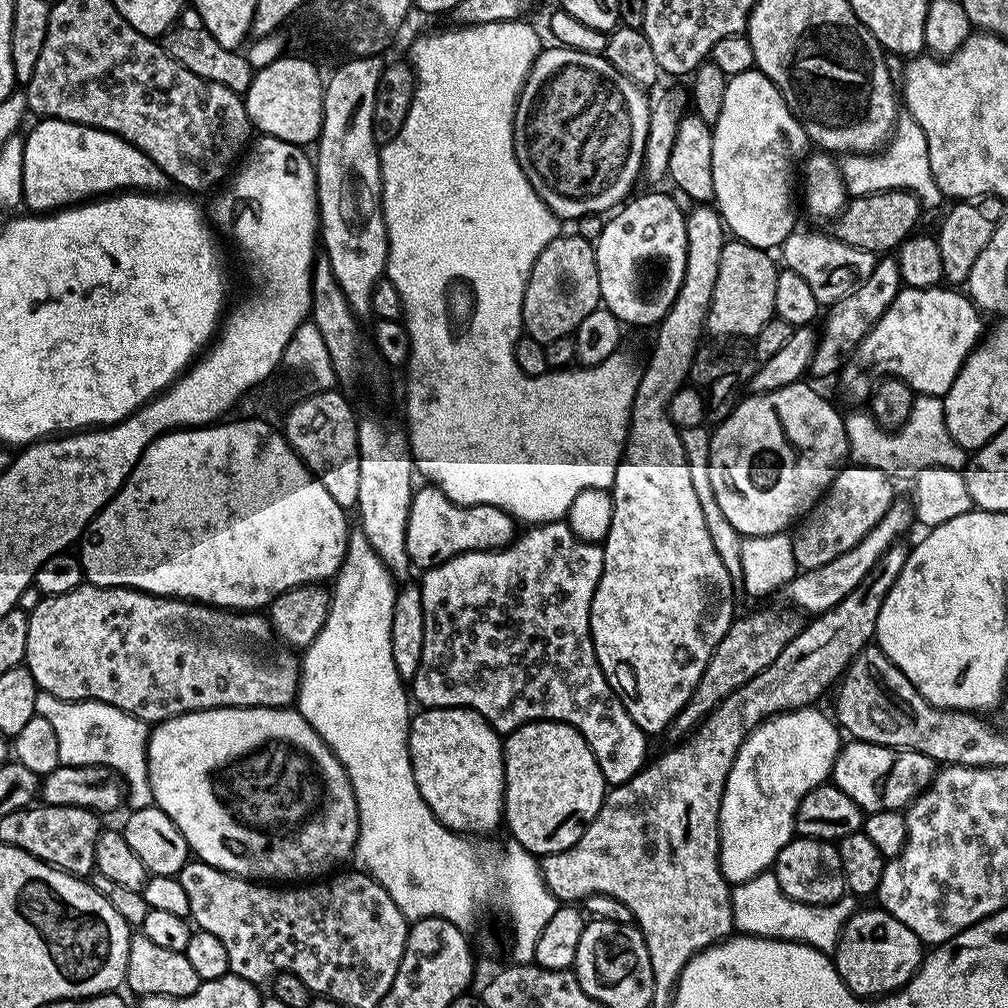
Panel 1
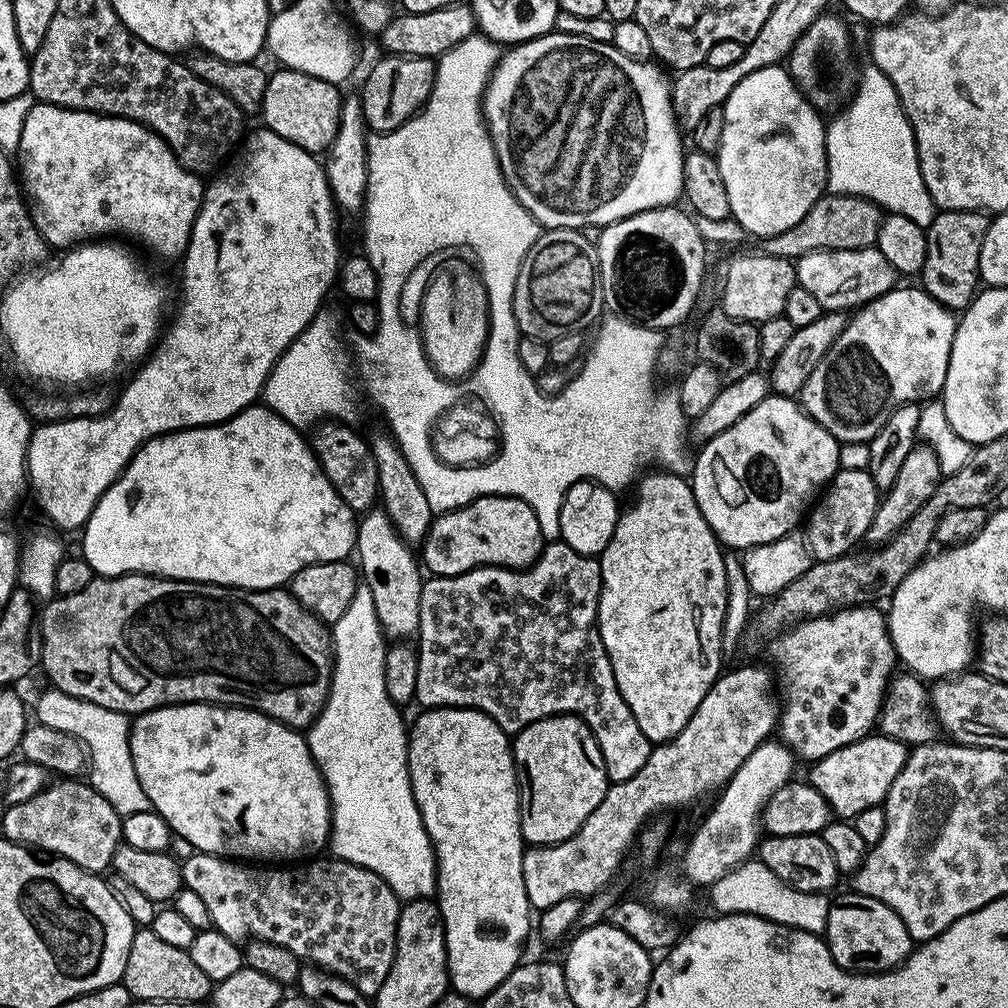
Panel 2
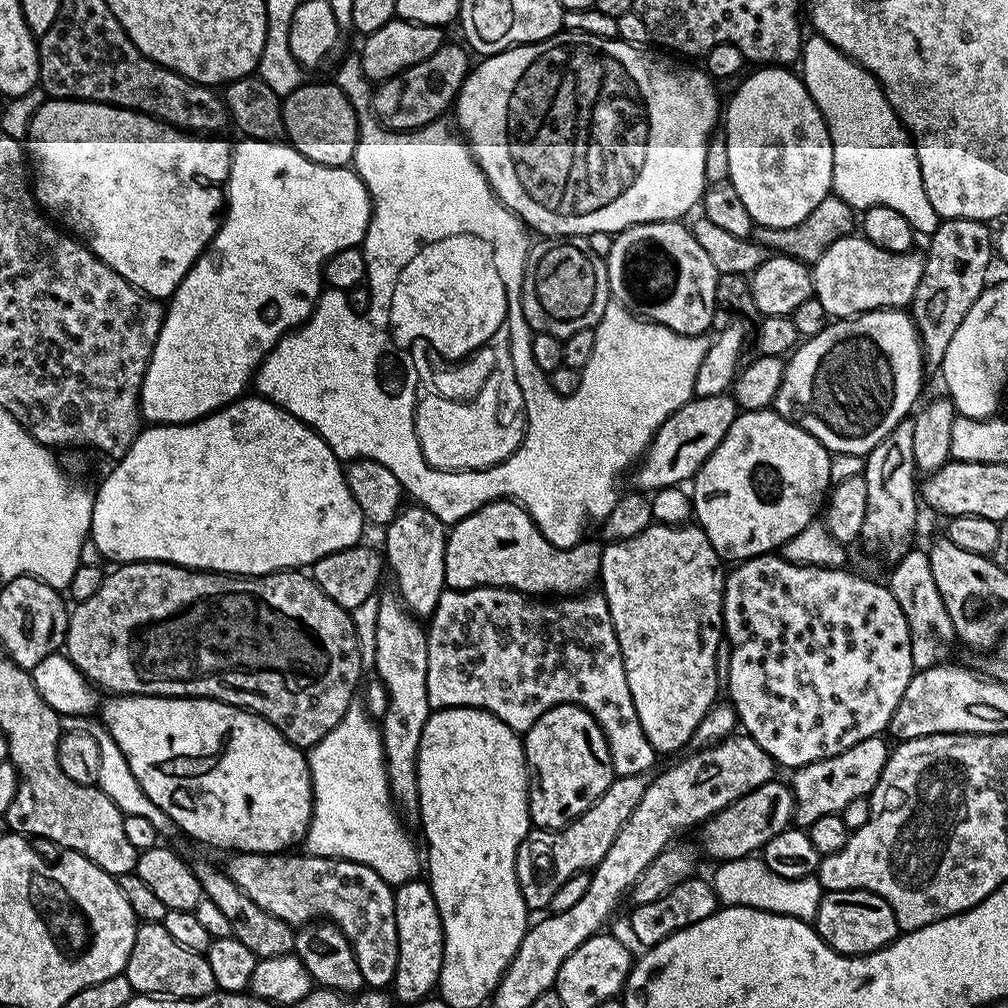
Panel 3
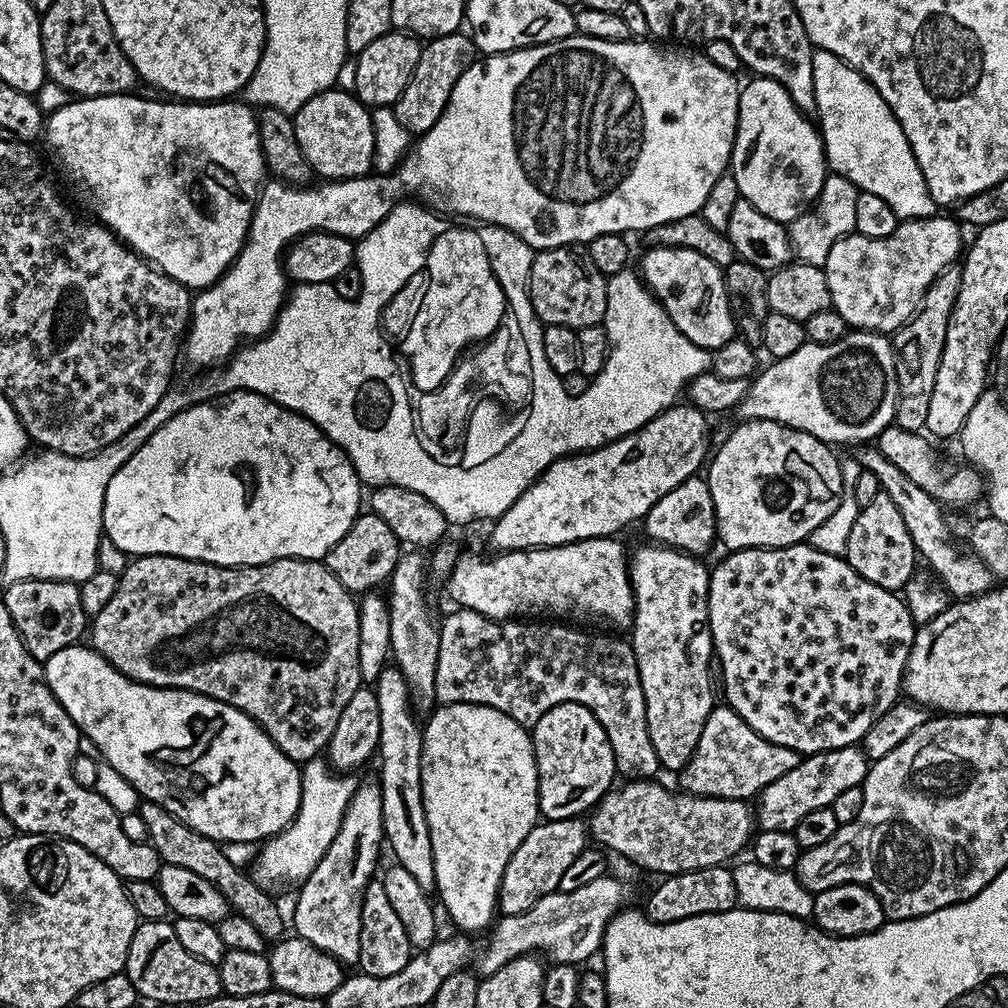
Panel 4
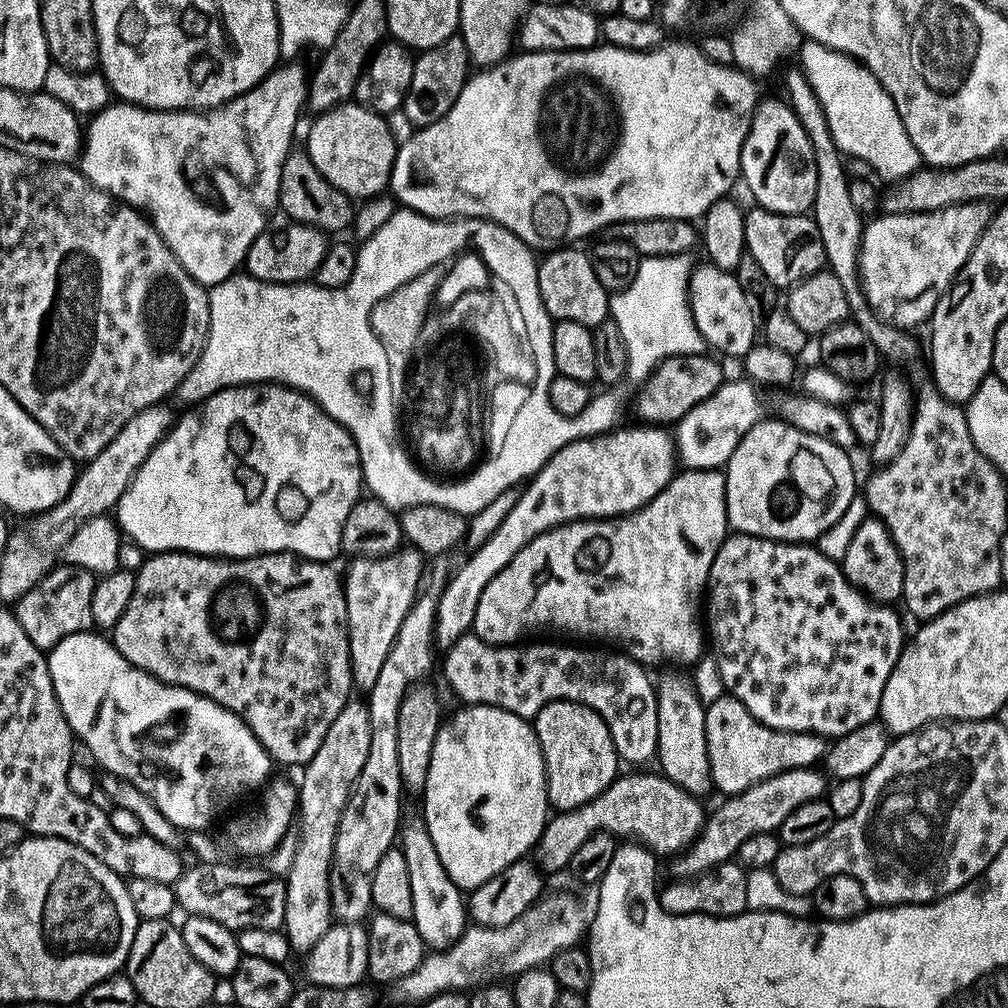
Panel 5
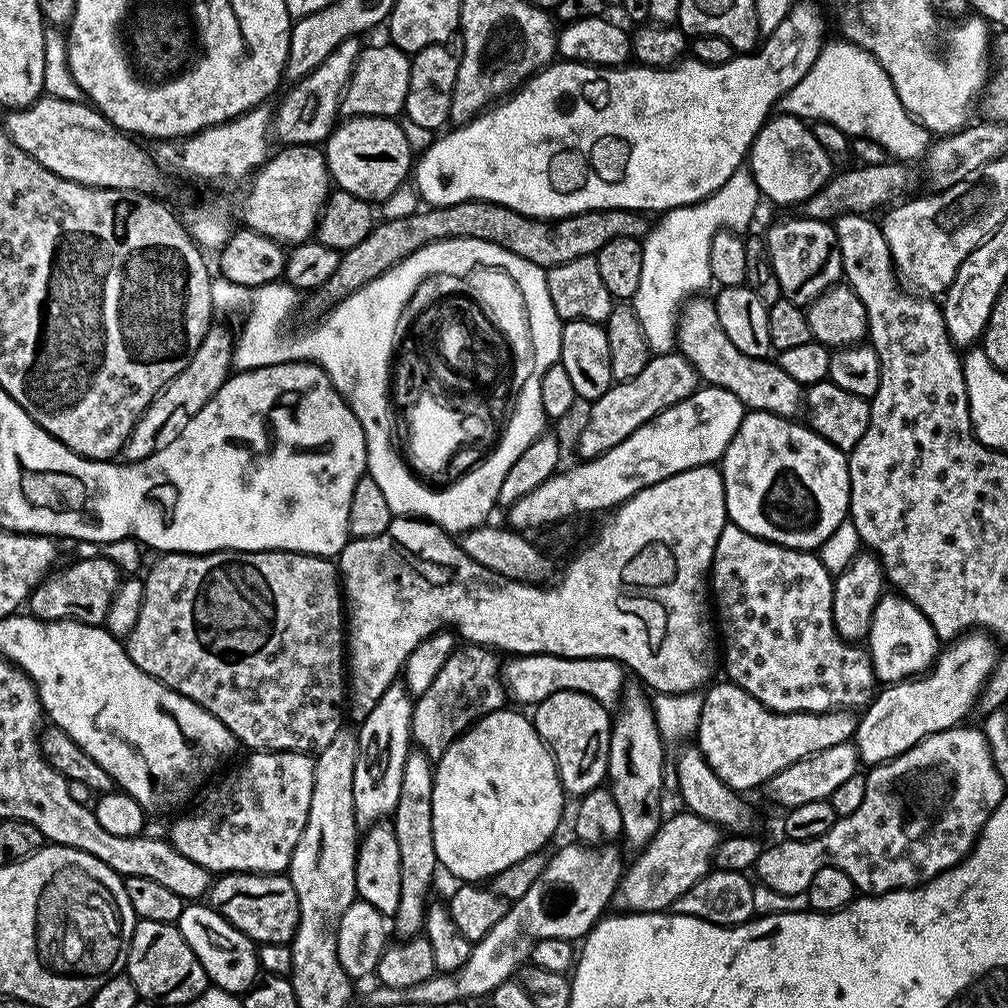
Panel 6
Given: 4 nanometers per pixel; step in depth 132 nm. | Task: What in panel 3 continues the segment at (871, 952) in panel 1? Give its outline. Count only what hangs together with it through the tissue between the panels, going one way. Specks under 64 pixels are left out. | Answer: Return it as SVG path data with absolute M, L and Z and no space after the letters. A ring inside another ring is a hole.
M825 892L814 927L818 935L843 956L864 956L867 952L887 948L898 935L894 910L873 892Z

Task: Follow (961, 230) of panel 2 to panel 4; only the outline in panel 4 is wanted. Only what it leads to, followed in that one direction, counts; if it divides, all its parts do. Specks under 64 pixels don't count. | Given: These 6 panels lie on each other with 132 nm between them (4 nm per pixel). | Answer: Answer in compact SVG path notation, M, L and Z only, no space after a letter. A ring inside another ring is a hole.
M953 266L938 274L926 290L920 308L891 337L892 353L896 355L896 419L898 427L924 430L926 414L930 410L930 398L934 394L934 378L938 378L938 362L942 362L942 346L946 346L946 326L950 326L950 314L960 289L960 268Z

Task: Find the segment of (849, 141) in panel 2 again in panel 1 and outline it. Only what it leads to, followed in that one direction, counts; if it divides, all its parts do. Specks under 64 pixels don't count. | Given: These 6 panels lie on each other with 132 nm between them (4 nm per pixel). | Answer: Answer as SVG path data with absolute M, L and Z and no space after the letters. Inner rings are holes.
M906 110L897 115L896 127L892 129L892 135L888 137L883 148L875 154L845 155L839 161L839 166L849 197L868 196L871 192L886 190L902 190L913 192L925 209L936 208L942 203L938 184L934 182L934 174L930 174L926 134L922 134L922 126L918 126L918 122L914 122L914 118Z

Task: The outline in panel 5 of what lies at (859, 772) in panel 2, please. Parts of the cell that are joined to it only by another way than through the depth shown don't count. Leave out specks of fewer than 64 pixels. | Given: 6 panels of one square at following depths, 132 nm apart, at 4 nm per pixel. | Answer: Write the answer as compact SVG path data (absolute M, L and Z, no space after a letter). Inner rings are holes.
M815 767L786 770L750 786L746 790L729 795L716 808L707 813L704 826L696 835L696 840L683 852L671 857L672 876L676 878L691 878L709 872L720 864L729 863L737 855L739 847L746 838L754 834L775 833L782 826L783 820L798 810L802 802L819 800L826 792L826 776Z

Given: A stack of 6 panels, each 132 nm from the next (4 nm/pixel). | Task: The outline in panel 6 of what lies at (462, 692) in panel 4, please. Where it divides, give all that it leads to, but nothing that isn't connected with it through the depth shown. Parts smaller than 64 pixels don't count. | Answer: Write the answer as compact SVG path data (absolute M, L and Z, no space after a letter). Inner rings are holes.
M550 654L533 656L513 655L503 665L502 679L507 695L520 704L535 706L541 704L550 694L562 690L574 690L594 698L604 708L612 710L619 705L626 687L626 669L617 660L610 658L566 658Z

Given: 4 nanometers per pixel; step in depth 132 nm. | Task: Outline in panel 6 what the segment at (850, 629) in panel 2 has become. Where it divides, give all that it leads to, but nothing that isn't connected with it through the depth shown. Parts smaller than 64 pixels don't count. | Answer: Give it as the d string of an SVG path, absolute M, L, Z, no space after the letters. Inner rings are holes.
M731 522L724 525L722 534L718 534L710 573L710 592L714 597L714 612L722 637L722 668L728 671L727 679L731 683L758 698L758 702L772 712L829 712L835 708L860 710L877 691L876 671L867 647L844 640L834 626L833 579L833 573L828 572L815 551L783 548L781 544L758 538Z

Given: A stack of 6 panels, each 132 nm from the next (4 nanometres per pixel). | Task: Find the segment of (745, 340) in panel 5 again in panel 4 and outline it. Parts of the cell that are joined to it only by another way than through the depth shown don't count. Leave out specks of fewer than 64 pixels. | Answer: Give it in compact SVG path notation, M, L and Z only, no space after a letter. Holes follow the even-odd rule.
M649 247L640 260L639 275L649 292L660 301L666 314L700 348L715 350L726 346L737 335L736 323L726 298L724 274L710 258L694 254L694 250Z

